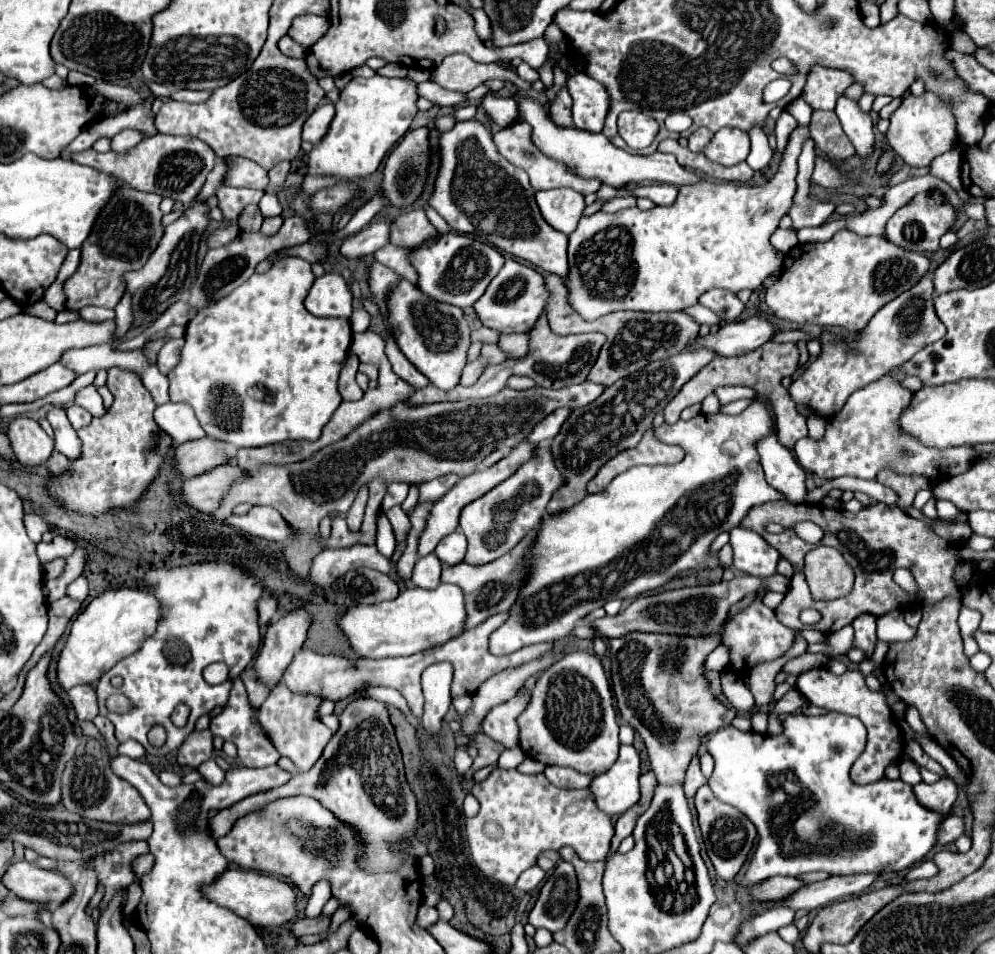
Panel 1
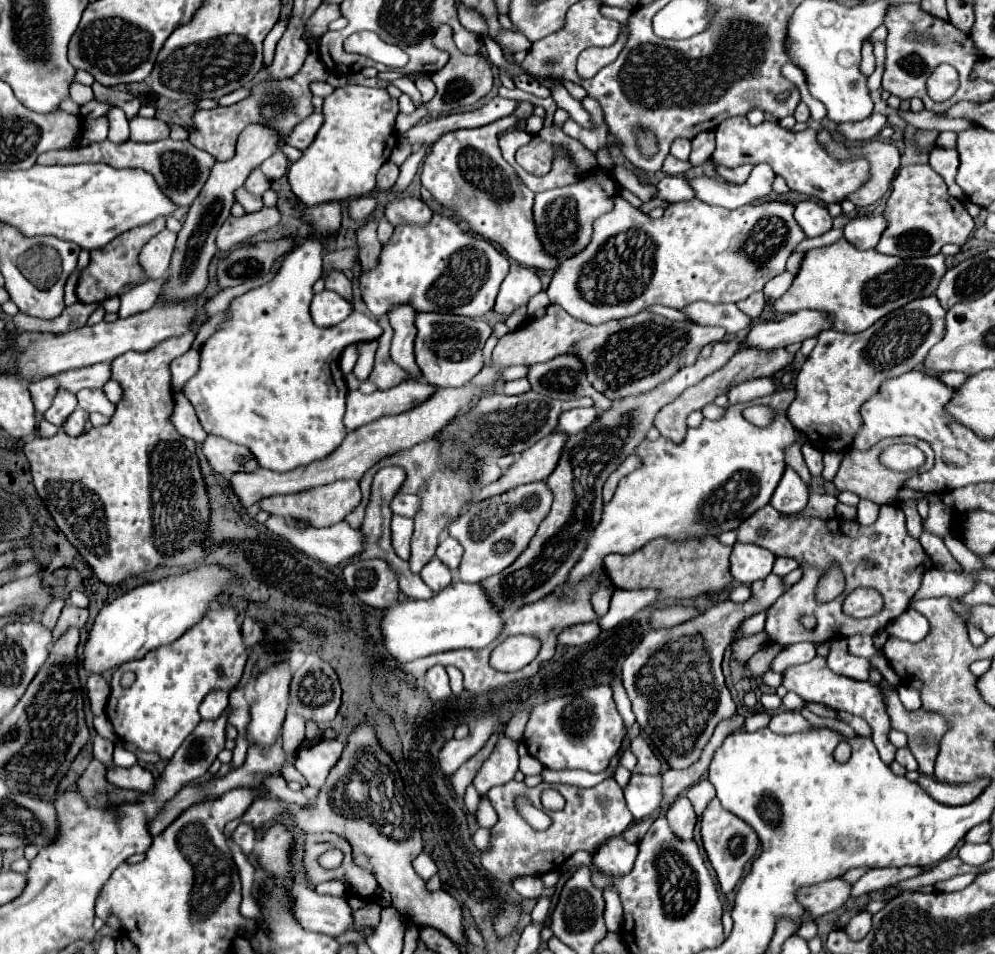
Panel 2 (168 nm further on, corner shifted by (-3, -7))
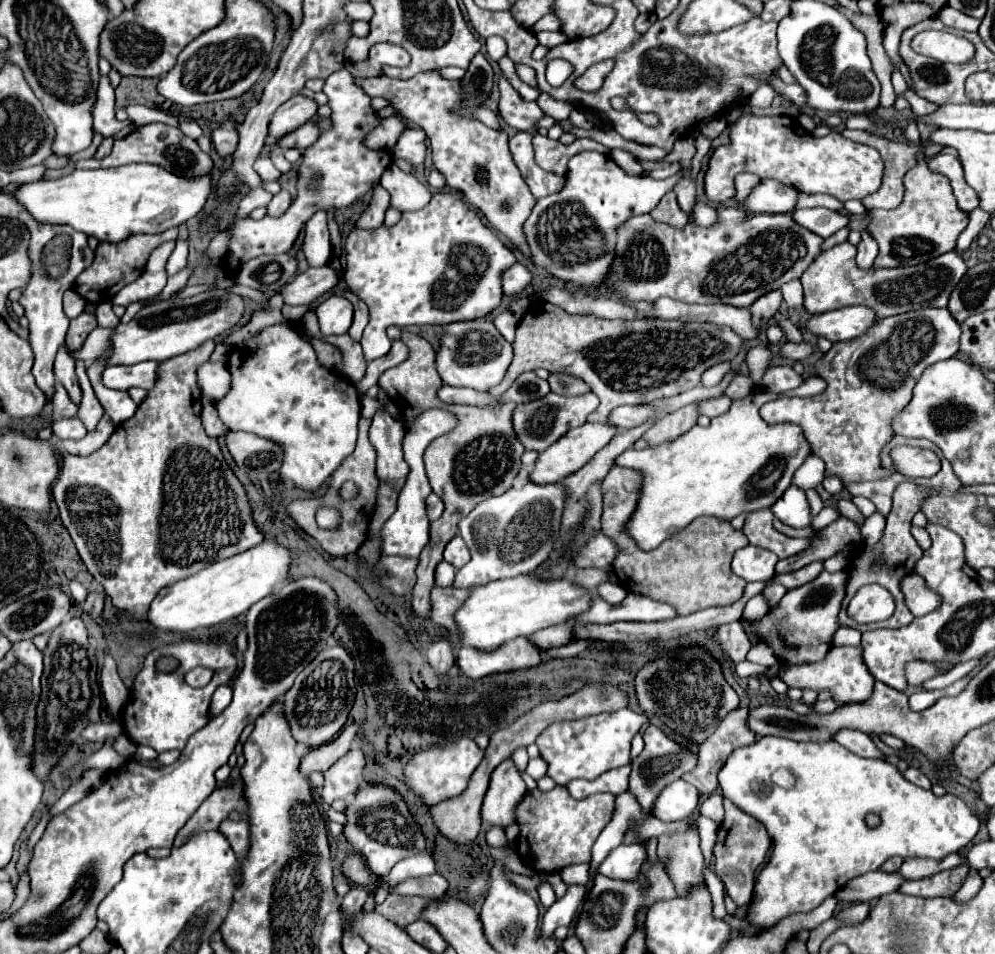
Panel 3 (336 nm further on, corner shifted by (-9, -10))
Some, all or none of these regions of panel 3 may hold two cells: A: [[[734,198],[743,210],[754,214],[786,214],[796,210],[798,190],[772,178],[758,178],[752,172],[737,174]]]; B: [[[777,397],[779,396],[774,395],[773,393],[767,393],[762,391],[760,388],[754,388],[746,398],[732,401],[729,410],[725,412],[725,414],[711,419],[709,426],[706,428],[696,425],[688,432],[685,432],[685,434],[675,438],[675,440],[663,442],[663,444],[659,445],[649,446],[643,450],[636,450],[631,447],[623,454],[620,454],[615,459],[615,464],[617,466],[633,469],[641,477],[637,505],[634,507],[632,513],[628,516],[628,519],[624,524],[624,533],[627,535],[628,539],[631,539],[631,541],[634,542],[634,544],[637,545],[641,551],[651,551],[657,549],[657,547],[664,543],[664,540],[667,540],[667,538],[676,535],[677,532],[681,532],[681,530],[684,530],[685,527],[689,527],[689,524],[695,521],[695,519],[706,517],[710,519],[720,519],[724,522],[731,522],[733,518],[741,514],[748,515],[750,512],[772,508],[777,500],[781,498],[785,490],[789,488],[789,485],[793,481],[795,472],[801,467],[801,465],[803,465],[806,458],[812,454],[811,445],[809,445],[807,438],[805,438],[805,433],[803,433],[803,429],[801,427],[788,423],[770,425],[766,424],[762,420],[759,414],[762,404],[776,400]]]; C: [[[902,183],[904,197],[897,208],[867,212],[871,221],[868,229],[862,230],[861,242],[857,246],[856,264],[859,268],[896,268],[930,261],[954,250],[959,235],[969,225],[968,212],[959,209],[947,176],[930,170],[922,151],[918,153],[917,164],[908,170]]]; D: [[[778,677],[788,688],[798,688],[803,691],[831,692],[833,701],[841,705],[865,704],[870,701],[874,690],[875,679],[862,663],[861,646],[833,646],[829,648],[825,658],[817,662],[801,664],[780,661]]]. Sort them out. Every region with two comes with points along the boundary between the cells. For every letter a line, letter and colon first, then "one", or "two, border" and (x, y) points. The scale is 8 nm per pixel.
A: two, border (760, 179), (748, 191), (739, 202)
B: one
C: two, border (868, 229), (878, 248), (873, 261), (874, 265)
D: one

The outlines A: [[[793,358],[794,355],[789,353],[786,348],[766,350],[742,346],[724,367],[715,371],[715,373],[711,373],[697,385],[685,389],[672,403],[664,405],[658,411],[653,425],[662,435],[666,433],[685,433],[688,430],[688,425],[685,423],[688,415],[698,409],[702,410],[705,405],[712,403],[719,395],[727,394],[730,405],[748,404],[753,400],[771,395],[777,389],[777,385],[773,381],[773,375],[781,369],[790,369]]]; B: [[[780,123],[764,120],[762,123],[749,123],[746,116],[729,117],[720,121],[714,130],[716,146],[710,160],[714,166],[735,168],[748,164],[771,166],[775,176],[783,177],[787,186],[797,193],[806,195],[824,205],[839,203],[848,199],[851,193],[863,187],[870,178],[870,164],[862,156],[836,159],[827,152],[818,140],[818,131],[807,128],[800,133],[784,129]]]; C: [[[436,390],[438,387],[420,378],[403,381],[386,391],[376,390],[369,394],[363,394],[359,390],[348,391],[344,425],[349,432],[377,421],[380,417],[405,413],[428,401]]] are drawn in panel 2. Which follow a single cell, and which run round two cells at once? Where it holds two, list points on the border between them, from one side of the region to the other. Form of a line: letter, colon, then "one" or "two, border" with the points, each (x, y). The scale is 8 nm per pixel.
A: two, border (772, 378), (770, 376), (750, 378), (734, 384), (726, 393)
B: one
C: one

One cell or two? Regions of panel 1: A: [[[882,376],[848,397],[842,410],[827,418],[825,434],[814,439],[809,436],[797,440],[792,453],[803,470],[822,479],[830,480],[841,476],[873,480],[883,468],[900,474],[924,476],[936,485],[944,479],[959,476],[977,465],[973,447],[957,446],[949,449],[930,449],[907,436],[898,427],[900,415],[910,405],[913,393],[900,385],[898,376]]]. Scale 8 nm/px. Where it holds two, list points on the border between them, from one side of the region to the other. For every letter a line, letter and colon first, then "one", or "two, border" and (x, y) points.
A: one

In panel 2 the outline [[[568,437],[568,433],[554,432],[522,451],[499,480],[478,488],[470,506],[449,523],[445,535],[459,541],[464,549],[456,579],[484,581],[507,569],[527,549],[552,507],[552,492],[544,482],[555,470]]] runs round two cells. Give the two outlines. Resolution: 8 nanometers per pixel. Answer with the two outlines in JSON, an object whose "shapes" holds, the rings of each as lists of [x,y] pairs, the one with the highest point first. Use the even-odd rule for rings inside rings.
{"shapes":[[[[554,432],[522,451],[499,480],[491,481],[476,490],[472,502],[490,499],[494,495],[510,491],[518,485],[537,481],[545,482],[555,470],[568,437],[570,437],[568,433]]],[[[543,481],[518,485],[490,499],[472,502],[446,527],[445,535],[459,541],[464,549],[456,579],[478,583],[507,569],[527,549],[550,507],[552,492]]]]}

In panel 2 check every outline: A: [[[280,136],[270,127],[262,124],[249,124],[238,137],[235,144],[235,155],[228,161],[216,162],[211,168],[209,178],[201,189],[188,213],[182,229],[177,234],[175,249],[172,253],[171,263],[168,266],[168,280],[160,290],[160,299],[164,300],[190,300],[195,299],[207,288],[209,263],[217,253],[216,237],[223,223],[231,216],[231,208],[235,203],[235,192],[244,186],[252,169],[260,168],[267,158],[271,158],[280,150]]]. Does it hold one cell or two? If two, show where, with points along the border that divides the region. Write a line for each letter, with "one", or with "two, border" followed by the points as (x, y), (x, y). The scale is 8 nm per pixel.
A: one

